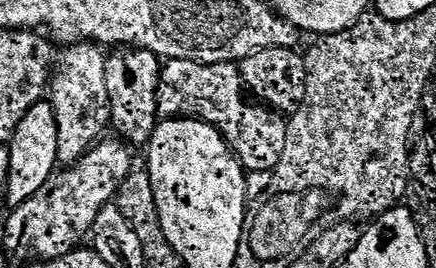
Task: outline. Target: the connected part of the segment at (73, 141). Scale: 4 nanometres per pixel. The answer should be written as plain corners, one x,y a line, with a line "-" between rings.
88,42
66,47
62,53
50,80
49,101
58,124
58,163
69,168
93,148
105,130
108,131
112,106
107,90
104,51

